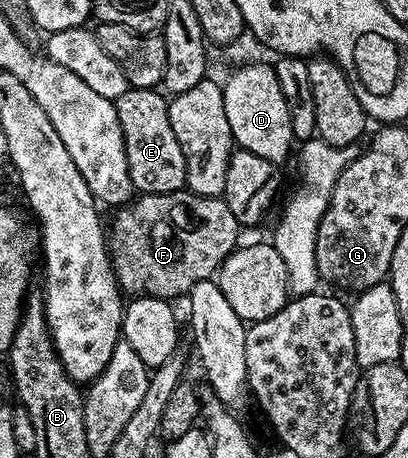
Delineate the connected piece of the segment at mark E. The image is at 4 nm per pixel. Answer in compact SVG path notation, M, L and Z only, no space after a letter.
M130 87L115 102L127 149L127 169L134 188L142 195L182 190L187 177L187 163L183 149L179 149L179 137L175 137L175 129L171 129L169 99L151 87Z

